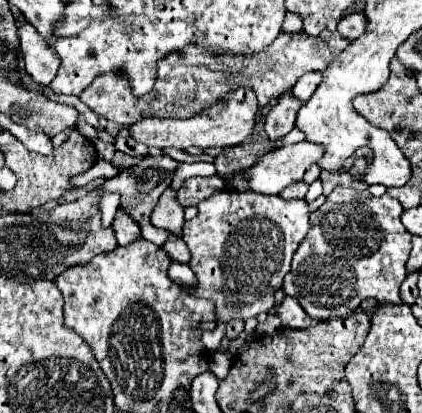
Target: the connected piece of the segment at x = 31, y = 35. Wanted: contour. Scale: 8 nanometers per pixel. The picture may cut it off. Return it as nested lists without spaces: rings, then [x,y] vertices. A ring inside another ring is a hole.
[[[20,23],[20,48],[26,63],[26,73],[40,85],[48,85],[60,67],[60,58],[32,25]]]

